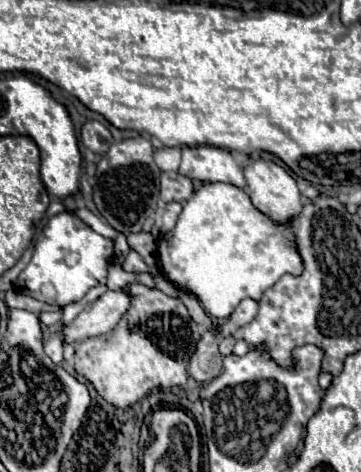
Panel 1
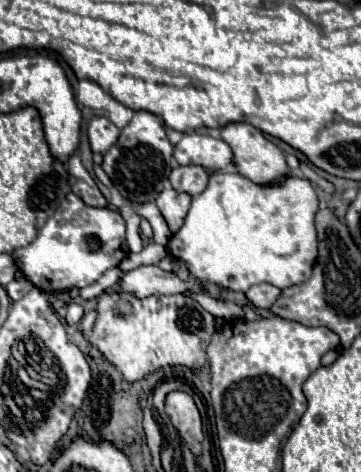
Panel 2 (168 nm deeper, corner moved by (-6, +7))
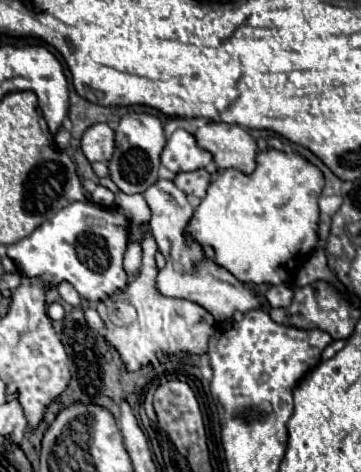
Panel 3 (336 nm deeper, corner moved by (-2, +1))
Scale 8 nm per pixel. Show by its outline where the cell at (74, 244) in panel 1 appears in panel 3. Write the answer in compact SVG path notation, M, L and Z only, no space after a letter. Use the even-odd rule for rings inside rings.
M71 202L33 234L7 248L7 256L27 278L39 278L49 288L69 282L85 300L99 302L127 286L123 254L127 250L129 220L117 210L107 210L95 202Z

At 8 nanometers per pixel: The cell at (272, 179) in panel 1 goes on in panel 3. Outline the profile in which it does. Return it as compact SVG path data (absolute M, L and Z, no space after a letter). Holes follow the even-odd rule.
M209 122L197 130L195 138L201 148L213 154L213 162L221 170L237 168L243 174L251 174L257 166L257 142L239 124Z

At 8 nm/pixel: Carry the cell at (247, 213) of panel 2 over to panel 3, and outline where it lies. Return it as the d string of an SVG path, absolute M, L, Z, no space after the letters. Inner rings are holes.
M279 150L259 152L257 168L251 176L229 168L211 180L205 198L195 208L191 222L187 222L185 236L199 246L211 246L215 250L215 262L225 270L231 270L243 284L287 284L291 286L297 270L305 264L315 244L319 242L319 196L323 190L323 174L297 154L283 154Z

